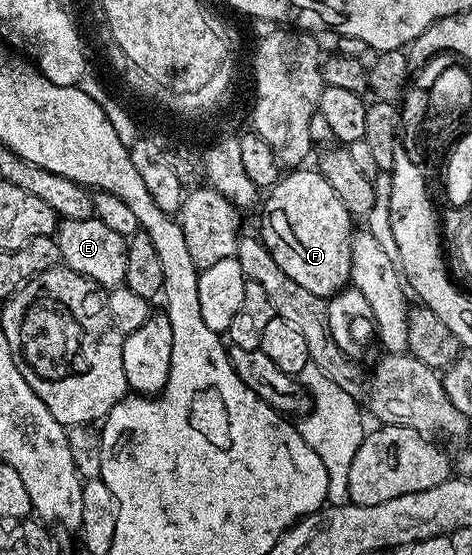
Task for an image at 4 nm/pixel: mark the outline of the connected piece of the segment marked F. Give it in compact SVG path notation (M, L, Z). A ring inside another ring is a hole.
M299 167L288 175L280 176L266 194L263 205L263 246L269 251L273 263L293 279L300 287L313 291L313 295L330 299L346 289L351 280L351 235L353 218L351 212L337 199L337 191L314 168Z

